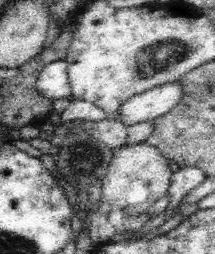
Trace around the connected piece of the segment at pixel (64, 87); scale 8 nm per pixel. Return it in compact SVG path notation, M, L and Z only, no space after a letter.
M65 60L51 61L40 71L36 82L37 93L55 101L72 98L71 82L69 82L68 63Z

